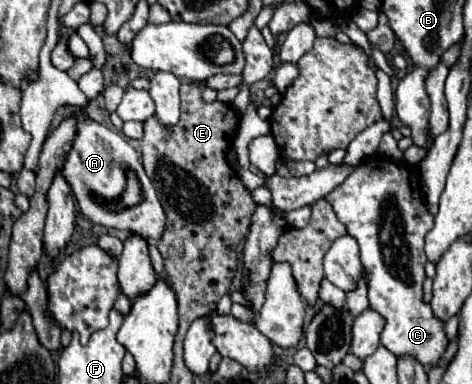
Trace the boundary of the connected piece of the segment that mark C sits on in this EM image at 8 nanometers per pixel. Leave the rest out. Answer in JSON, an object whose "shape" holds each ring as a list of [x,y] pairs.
{"shape":[[[372,159],[368,163],[358,165],[324,199],[332,205],[336,217],[346,225],[348,233],[360,245],[360,261],[366,269],[366,275],[370,277],[370,285],[368,285],[370,307],[386,319],[380,345],[386,347],[396,357],[414,357],[420,365],[436,365],[448,347],[448,337],[444,331],[444,323],[432,313],[432,307],[430,303],[424,301],[424,291],[422,291],[422,283],[426,279],[424,237],[434,227],[434,217],[424,207],[424,197],[420,193],[416,173],[410,173],[410,169],[390,159]]]}

